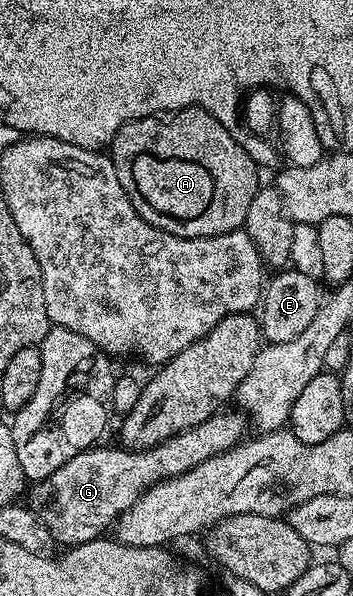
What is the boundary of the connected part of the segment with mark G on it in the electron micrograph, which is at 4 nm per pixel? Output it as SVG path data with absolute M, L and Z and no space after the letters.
M221 410L206 422L202 422L153 448L133 450L123 446L115 446L116 448L93 446L87 448L82 454L74 454L74 458L70 458L70 462L62 462L62 466L58 466L58 470L54 470L54 474L35 481L31 485L32 501L30 501L30 507L40 521L50 529L57 545L75 546L91 540L99 540L107 533L104 532L107 528L109 531L115 525L120 515L126 510L130 510L130 506L134 506L134 502L138 502L138 498L146 489L153 488L158 482L169 480L178 474L184 474L186 470L190 470L218 454L229 452L231 448L241 443L246 436L244 433L244 424L246 428L245 413L240 410L228 411Z

